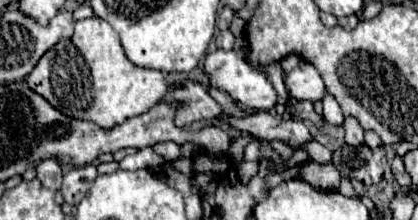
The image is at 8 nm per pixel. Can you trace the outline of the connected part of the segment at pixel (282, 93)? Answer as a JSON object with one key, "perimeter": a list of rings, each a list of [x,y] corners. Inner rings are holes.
{"perimeter":[[[273,62],[265,68],[258,67],[258,69],[262,70],[268,75],[270,82],[273,84],[273,87],[277,92],[278,103],[286,105],[288,101],[287,90],[282,79],[282,69],[280,62]]]}

